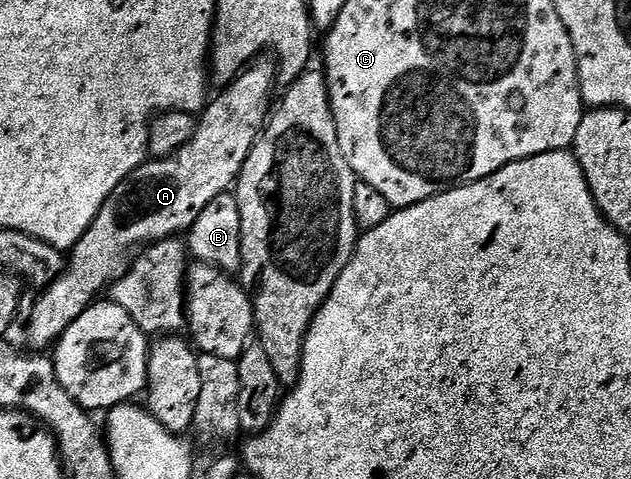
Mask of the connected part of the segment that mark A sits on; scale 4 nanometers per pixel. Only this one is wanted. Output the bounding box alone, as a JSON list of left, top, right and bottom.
[27,58,277,350]

